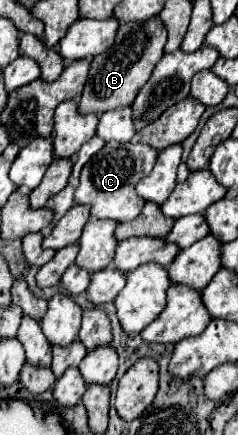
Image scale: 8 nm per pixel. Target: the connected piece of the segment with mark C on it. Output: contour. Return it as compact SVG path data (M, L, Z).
M108 142L98 154L94 154L80 172L80 184L76 188L76 202L92 206L92 218L110 218L116 222L134 220L144 208L144 198L136 194L136 184L156 164L158 150L144 146L142 142Z

